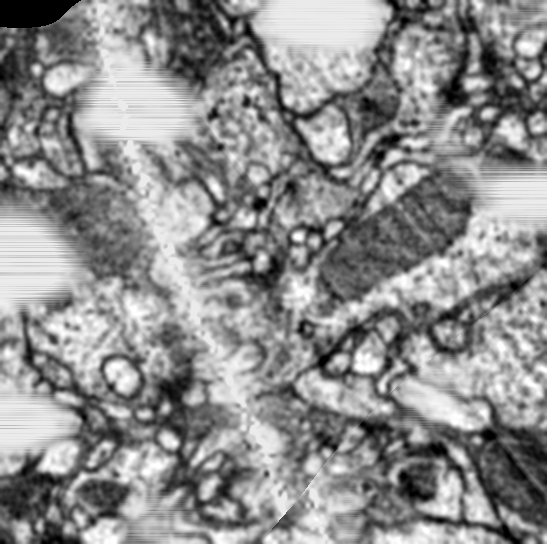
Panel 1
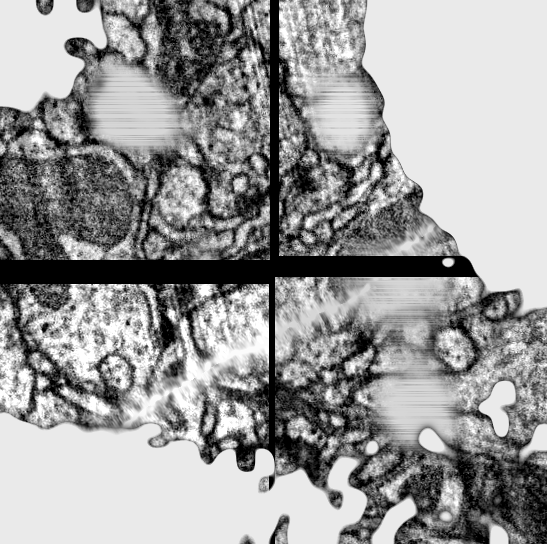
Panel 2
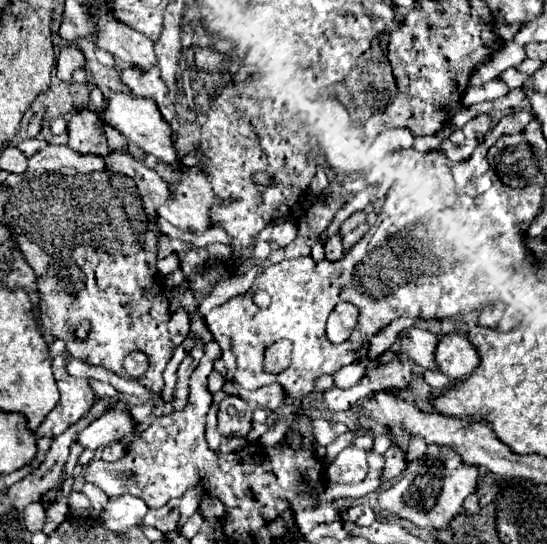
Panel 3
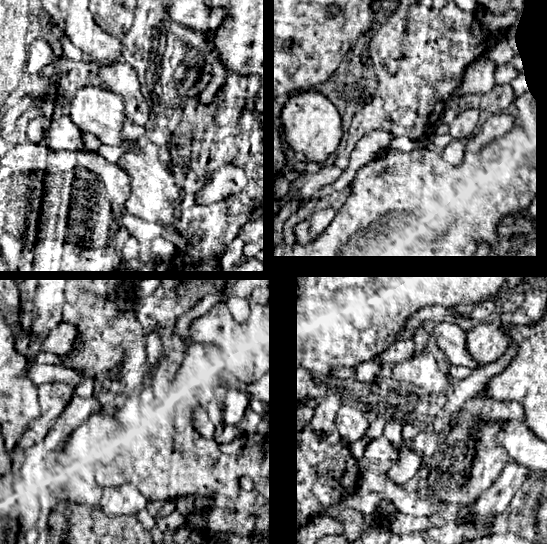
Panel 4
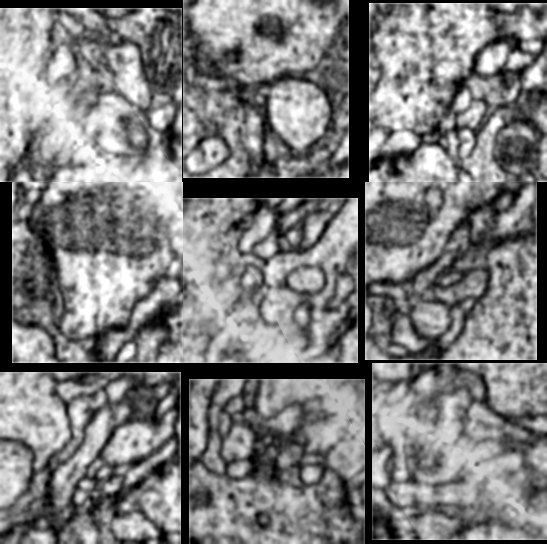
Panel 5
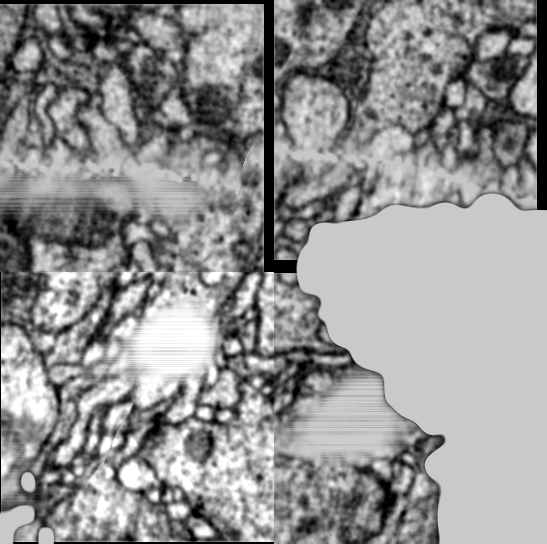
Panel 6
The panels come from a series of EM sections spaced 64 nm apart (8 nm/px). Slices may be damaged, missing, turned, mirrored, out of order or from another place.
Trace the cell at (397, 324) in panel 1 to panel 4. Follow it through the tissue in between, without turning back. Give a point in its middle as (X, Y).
(450, 338)

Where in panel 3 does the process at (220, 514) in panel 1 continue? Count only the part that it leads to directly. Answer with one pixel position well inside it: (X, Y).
(210, 507)

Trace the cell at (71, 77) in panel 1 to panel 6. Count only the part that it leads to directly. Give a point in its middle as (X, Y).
(28, 59)

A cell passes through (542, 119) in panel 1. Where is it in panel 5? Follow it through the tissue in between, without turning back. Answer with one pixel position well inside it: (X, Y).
(517, 148)

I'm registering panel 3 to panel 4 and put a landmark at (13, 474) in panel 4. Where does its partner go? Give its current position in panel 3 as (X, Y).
(32, 465)

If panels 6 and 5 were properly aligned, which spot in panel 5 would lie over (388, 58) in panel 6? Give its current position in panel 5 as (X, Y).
(391, 68)

